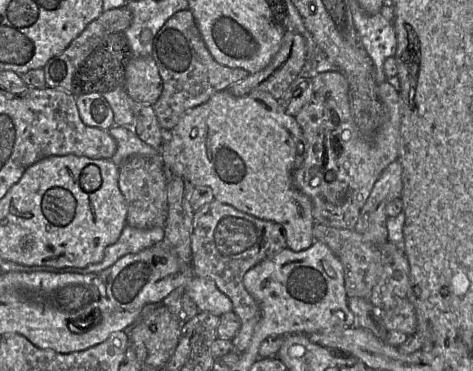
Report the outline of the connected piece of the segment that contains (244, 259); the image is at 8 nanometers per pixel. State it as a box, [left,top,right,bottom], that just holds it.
[192,200,287,352]

